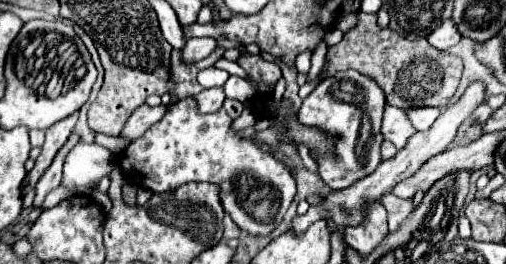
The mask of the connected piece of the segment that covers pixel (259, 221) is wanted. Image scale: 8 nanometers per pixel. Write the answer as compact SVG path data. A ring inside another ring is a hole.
M181 99L173 103L161 121L151 125L143 137L115 155L115 163L131 185L153 193L175 191L189 181L215 183L219 185L225 213L229 213L245 233L269 235L283 221L295 197L295 179L271 153L259 149L251 139L239 137L237 131L231 129L231 123L223 107L203 115L197 111L195 99Z

